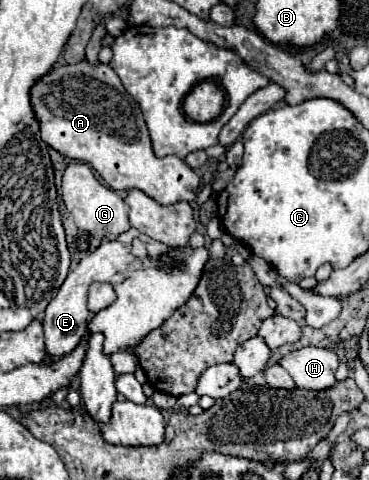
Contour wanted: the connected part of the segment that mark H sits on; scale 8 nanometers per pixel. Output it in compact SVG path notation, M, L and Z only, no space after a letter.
M301 347L285 355L279 365L291 375L297 387L323 391L335 385L335 369L339 357L333 349Z

